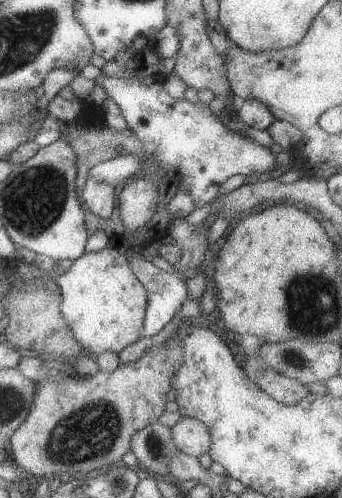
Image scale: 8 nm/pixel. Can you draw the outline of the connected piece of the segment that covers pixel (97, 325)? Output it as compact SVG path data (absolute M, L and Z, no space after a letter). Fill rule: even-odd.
M106 246L98 252L83 253L53 280L61 295L60 312L73 338L90 357L95 358L106 351L119 353L141 337L147 293L119 249Z

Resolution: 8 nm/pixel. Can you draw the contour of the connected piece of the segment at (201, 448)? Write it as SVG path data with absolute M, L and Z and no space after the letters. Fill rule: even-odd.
M181 417L171 428L171 440L178 452L195 457L205 454L211 446L211 437L203 422L195 418Z

